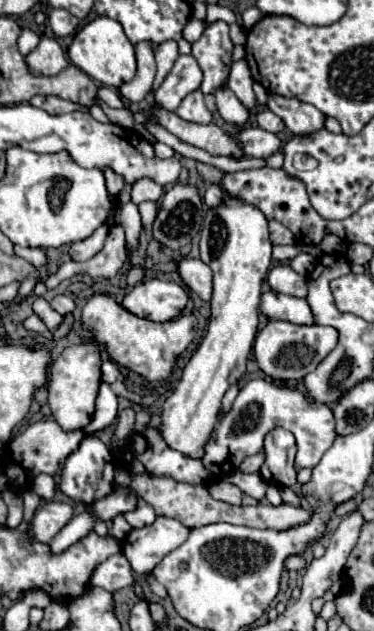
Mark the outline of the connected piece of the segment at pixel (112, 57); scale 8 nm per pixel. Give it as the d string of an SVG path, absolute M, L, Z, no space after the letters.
M96 17L86 27L82 27L76 35L72 45L68 47L70 63L80 67L84 73L88 73L98 83L106 83L106 71L112 73L112 83L128 83L136 73L136 57L134 57L134 45L124 35L118 21L110 17Z

